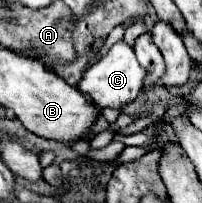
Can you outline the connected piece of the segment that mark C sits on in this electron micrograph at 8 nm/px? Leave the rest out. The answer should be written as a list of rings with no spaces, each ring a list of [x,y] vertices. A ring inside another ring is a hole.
[[[121,40],[97,64],[93,64],[85,72],[85,76],[79,82],[79,90],[91,94],[91,98],[93,98],[93,102],[97,106],[119,108],[119,106],[123,106],[123,104],[137,98],[139,90],[143,88],[145,78],[147,78],[147,70],[139,66],[139,62],[137,62],[137,58],[133,54],[133,48],[125,40]]]

